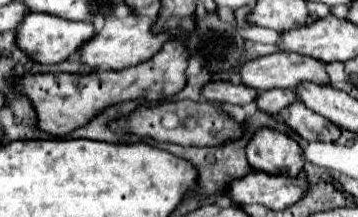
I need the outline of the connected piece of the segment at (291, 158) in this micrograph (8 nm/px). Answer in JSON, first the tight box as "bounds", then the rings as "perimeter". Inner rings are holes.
{"bounds":[246,129,304,177],"perimeter":[[[258,129],[246,147],[246,157],[256,171],[296,177],[302,171],[304,155],[296,141],[274,129]]]}

